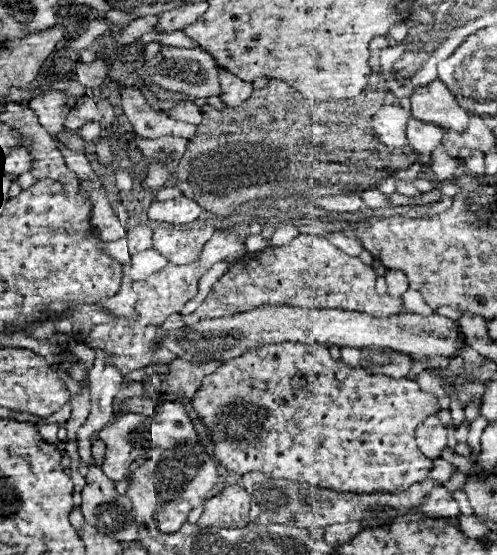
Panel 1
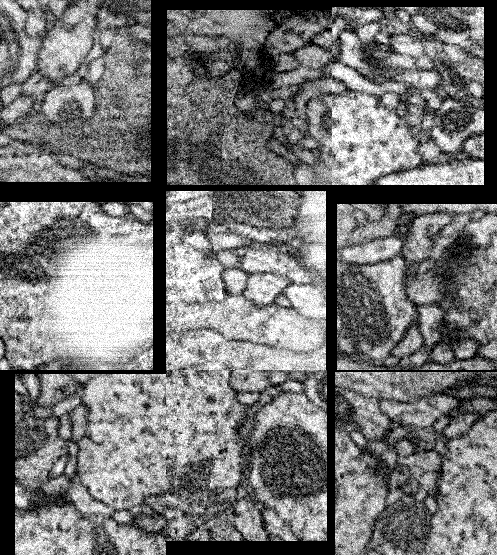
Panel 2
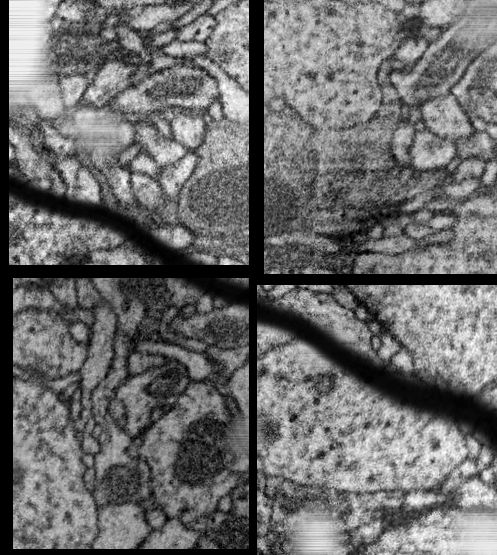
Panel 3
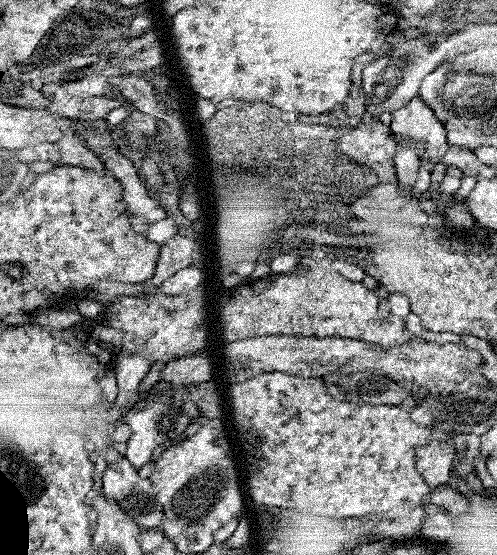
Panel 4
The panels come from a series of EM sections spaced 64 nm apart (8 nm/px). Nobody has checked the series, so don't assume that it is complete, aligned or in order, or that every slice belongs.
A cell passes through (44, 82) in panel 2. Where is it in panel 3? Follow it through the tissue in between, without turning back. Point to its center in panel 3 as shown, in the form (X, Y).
(479, 144)

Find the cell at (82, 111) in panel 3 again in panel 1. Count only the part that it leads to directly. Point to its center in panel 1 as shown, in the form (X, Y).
(92, 131)

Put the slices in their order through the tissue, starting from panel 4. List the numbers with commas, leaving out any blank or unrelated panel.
4, 1, 3, 2

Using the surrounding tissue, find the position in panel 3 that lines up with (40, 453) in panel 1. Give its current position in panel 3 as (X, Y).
(54, 419)

